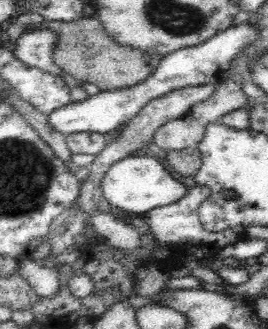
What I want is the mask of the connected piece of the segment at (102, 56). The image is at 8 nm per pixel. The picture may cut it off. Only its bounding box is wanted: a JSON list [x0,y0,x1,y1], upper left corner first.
[25,16,165,92]

